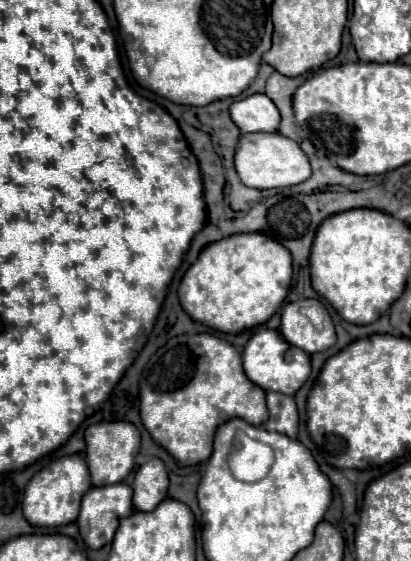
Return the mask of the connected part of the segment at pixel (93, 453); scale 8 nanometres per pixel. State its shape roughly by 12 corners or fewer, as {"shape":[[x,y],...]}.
{"shape":[[131,422],[85,430],[93,486],[123,482],[141,442]]}

